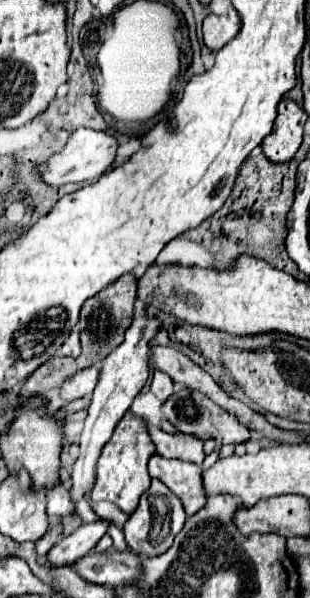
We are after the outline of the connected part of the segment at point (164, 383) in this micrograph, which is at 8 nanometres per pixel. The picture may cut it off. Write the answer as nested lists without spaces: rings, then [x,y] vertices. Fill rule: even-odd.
[[[155,370],[153,382],[151,382],[151,392],[153,392],[161,402],[165,402],[165,400],[173,394],[173,382],[171,382],[171,378],[165,376],[161,370]]]

